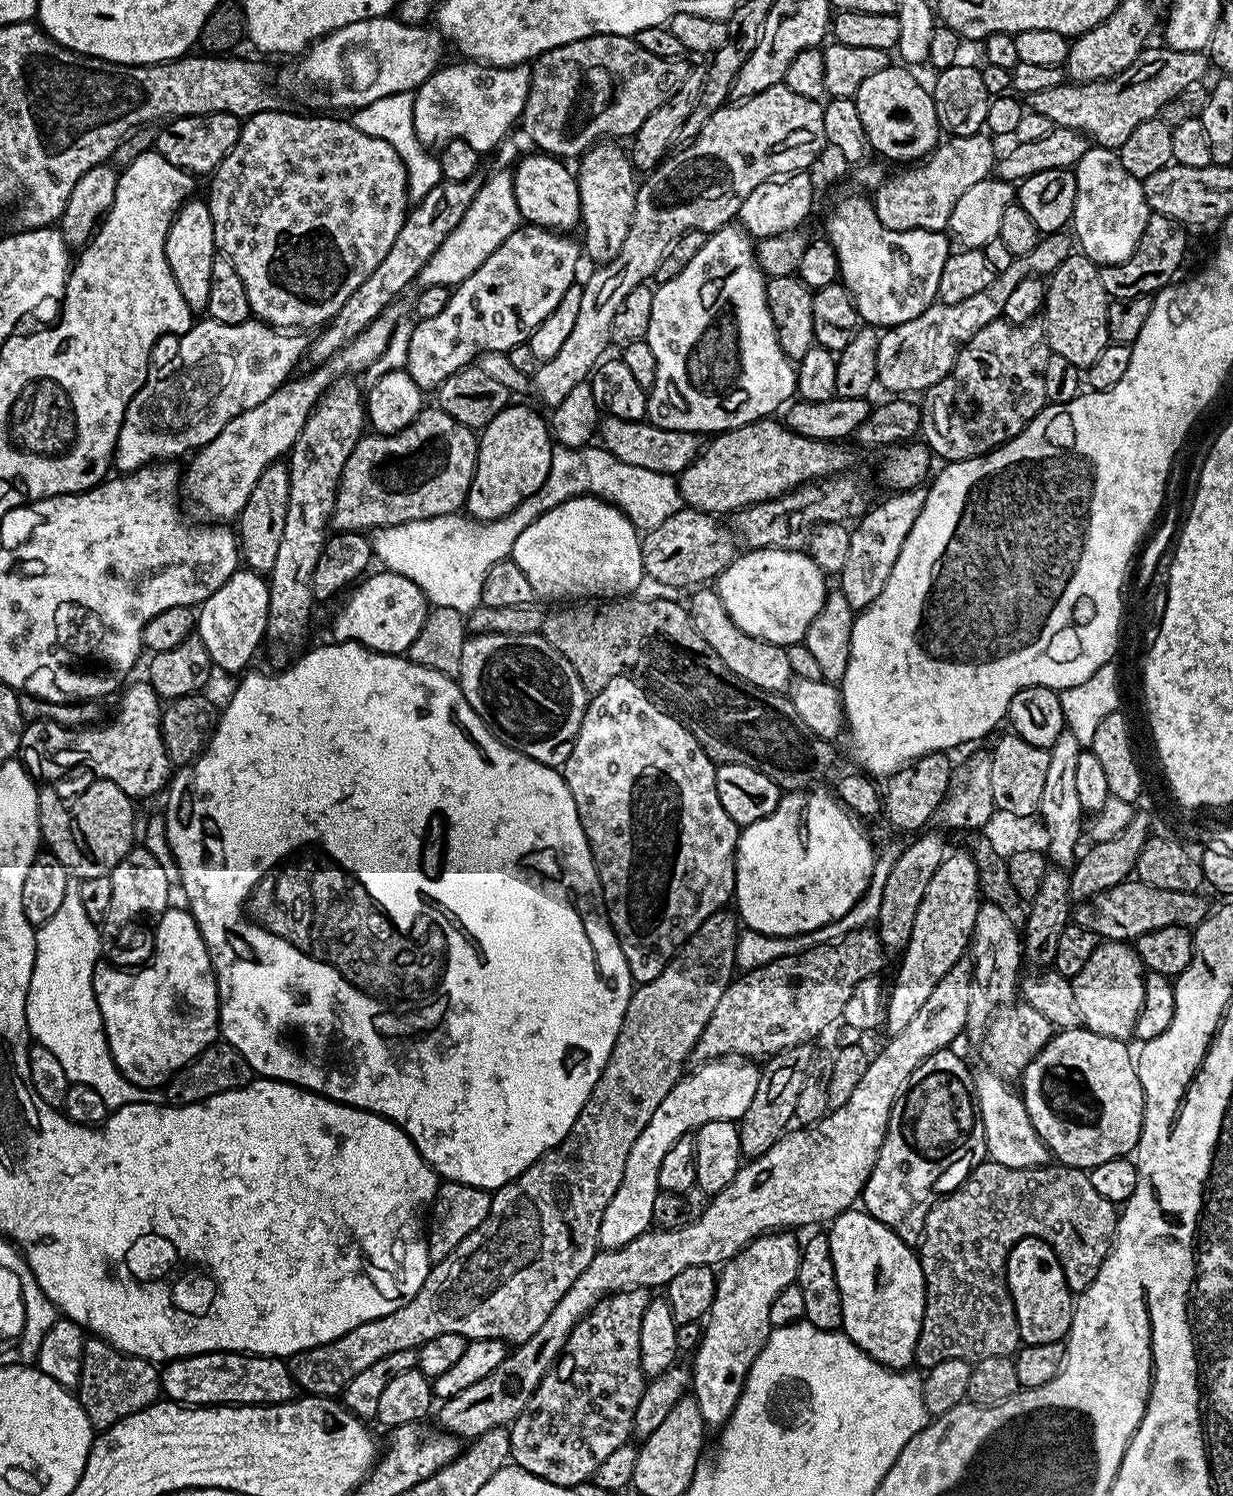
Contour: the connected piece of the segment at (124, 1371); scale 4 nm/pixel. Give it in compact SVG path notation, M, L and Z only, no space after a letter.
M99 1338L85 1339L78 1399L93 1429L103 1430L114 1426L122 1418L157 1403L162 1396L160 1374L161 1369L151 1360L119 1352Z

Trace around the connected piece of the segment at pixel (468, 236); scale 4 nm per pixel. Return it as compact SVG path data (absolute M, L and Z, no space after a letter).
M506 170L506 172L494 173L488 181L485 179L481 183L476 197L470 202L469 209L458 222L457 228L438 246L437 252L421 269L418 277L419 283L424 286L459 284L479 264L486 262L486 258L490 258L490 254L494 254L494 250L498 250L502 242L506 242L506 238L510 238L510 234L514 234L514 230L521 227L521 224L518 202L514 198L512 189L512 172Z

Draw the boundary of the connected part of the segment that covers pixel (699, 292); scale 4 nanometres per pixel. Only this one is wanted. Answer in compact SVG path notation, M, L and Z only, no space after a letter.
M729 226L719 228L718 231L709 235L706 246L698 250L697 256L682 269L682 274L678 274L678 278L670 278L670 282L659 285L655 289L654 306L650 306L650 326L646 339L650 350L654 350L654 362L658 362L658 374L654 374L654 386L648 392L647 423L679 432L719 434L729 432L731 428L753 424L755 420L771 417L776 414L776 411L779 413L796 396L796 368L793 361L789 360L788 355L780 348L780 333L770 318L765 283L766 277L760 271L759 264L756 263L754 244L748 233L739 226Z

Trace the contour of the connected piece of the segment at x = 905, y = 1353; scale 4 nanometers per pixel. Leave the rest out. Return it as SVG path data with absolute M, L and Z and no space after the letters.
M863 1210L843 1212L843 1214L831 1221L829 1228L832 1229L827 1229L826 1235L830 1242L830 1254L834 1262L834 1274L838 1278L838 1290L842 1294L842 1318L844 1319L842 1331L844 1335L849 1336L865 1354L872 1360L877 1360L883 1368L895 1368L897 1370L911 1369L916 1359L916 1347L918 1346L918 1338L922 1330L922 1318L924 1317L924 1290L926 1285L924 1283L924 1271L920 1265L919 1255L914 1251L913 1245L902 1242L902 1238L898 1238L898 1234L894 1234L894 1230L890 1230L882 1222L875 1220L869 1212Z

